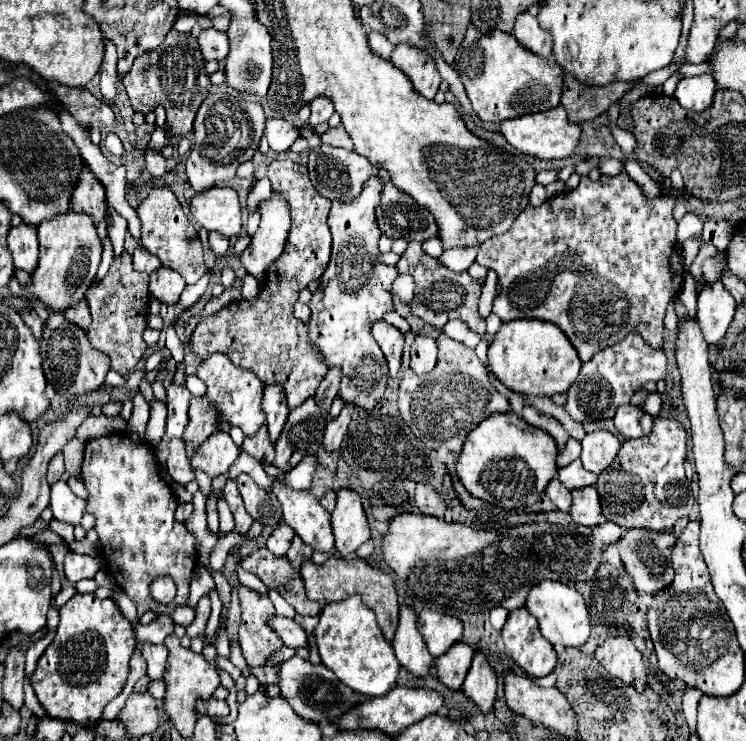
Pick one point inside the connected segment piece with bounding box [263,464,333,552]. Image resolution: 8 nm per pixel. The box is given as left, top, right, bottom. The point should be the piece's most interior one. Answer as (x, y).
(310, 521)

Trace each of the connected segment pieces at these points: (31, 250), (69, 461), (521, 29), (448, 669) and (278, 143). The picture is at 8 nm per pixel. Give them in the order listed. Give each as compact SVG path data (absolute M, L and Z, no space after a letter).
M19 224L11 228L7 236L7 246L13 254L15 268L33 272L33 268L37 266L37 256L39 256L37 228L29 228L27 224Z
M73 438L69 444L65 444L63 456L65 456L65 472L69 472L71 476L79 474L83 462L83 442Z
M523 12L521 16L517 16L513 34L515 34L517 42L519 42L525 50L529 50L529 52L533 52L533 54L537 54L537 56L543 56L543 58L547 58L547 56L551 54L553 38L549 36L549 32L545 32L545 30L539 26L539 22L537 22L537 18L535 18L533 14Z
M457 642L453 644L453 648L449 648L449 652L435 660L435 668L437 668L437 678L443 686L447 686L449 690L459 690L465 676L467 676L467 670L471 668L471 660L473 660L473 650L463 644L463 642Z
M273 118L265 122L265 138L273 152L285 152L297 140L299 130L289 120Z

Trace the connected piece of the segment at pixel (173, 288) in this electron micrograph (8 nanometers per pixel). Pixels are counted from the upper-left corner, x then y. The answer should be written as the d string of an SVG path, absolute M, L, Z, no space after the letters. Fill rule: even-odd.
M159 268L157 272L151 274L149 280L149 294L157 300L161 300L163 304L171 306L179 302L179 296L185 288L185 280L181 280L181 274L169 270L169 268Z

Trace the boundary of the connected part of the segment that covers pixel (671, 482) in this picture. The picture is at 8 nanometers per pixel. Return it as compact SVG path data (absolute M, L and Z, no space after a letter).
M655 416L653 432L637 440L625 440L613 464L599 474L595 488L601 498L603 516L621 528L673 532L675 522L681 516L687 516L693 506L693 494L683 468L685 452L685 428L677 420Z

